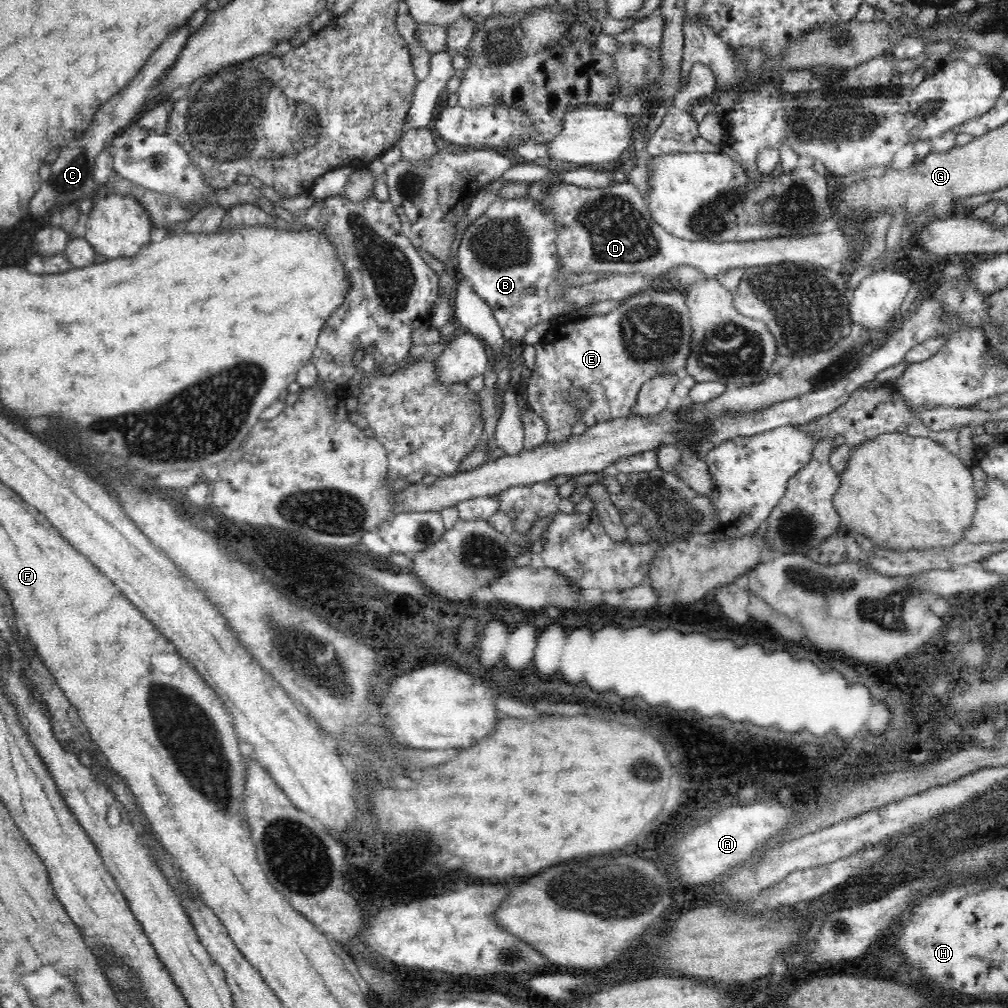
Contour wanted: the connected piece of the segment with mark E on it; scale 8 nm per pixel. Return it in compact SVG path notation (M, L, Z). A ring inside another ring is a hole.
M651 289L624 298L608 314L578 315L576 319L562 317L553 322L547 335L532 345L535 349L535 368L526 384L529 408L537 412L548 427L546 441L566 441L575 430L574 424L578 428L589 427L599 422L626 418L634 406L635 396L645 382L659 374L682 375L693 345L692 325L685 294L677 290L657 292ZM580 390L588 399L588 408L579 408L572 401L572 392Z

